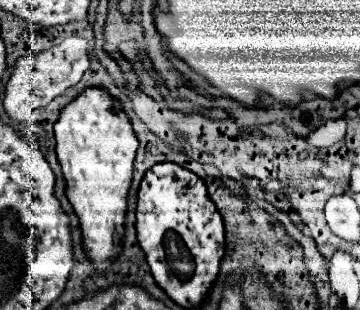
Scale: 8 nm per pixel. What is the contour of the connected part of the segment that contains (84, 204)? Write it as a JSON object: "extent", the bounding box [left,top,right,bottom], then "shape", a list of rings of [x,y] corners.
{"extent":[54,87,138,271],"shape":[[[88,87],[76,99],[72,99],[64,109],[58,113],[58,121],[54,123],[56,135],[56,155],[66,179],[66,195],[80,217],[80,227],[84,235],[84,247],[94,261],[98,271],[108,267],[108,261],[114,259],[122,251],[122,237],[124,237],[124,215],[126,215],[126,195],[132,181],[132,163],[138,151],[138,139],[128,121],[122,103],[112,97],[102,87]]]}

